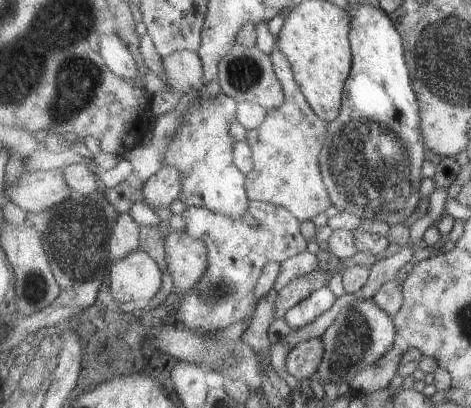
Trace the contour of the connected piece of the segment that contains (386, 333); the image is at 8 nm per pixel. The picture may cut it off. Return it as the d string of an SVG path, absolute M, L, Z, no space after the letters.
M372 298L345 307L323 336L327 351L317 377L337 386L341 382L351 383L393 349L397 336L395 317L382 310Z

